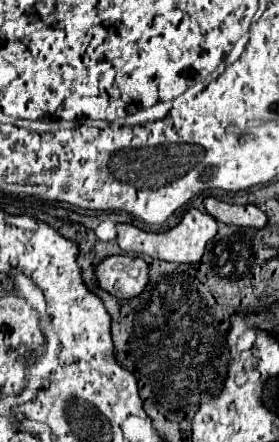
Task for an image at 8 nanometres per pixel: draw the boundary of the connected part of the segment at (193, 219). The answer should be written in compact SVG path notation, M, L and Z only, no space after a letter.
M190 209L176 227L164 233L148 233L128 223L118 223L116 229L118 229L116 241L120 249L126 253L138 253L138 255L148 255L152 259L164 259L164 261L176 261L176 263L196 263L200 261L206 243L216 235L218 223L214 217L208 217L208 213L200 209Z

